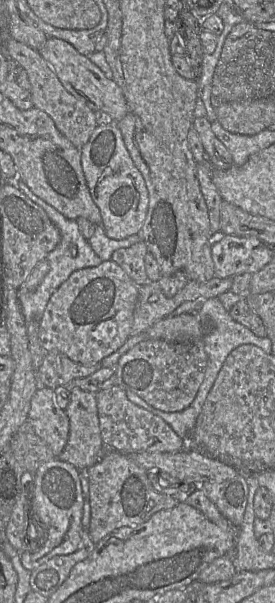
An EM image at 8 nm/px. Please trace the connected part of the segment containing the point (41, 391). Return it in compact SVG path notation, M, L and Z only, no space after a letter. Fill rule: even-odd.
M39 388L33 395L27 425L42 439L55 458L64 450L69 436L69 418L55 402L54 389Z

